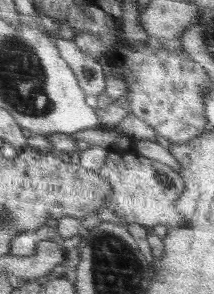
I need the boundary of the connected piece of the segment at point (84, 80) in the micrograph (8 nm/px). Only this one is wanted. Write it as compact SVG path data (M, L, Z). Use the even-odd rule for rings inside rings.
M55 38L55 45L57 45L61 57L75 71L75 75L79 79L79 87L87 95L103 98L106 83L101 64L95 58L81 52L73 39Z

